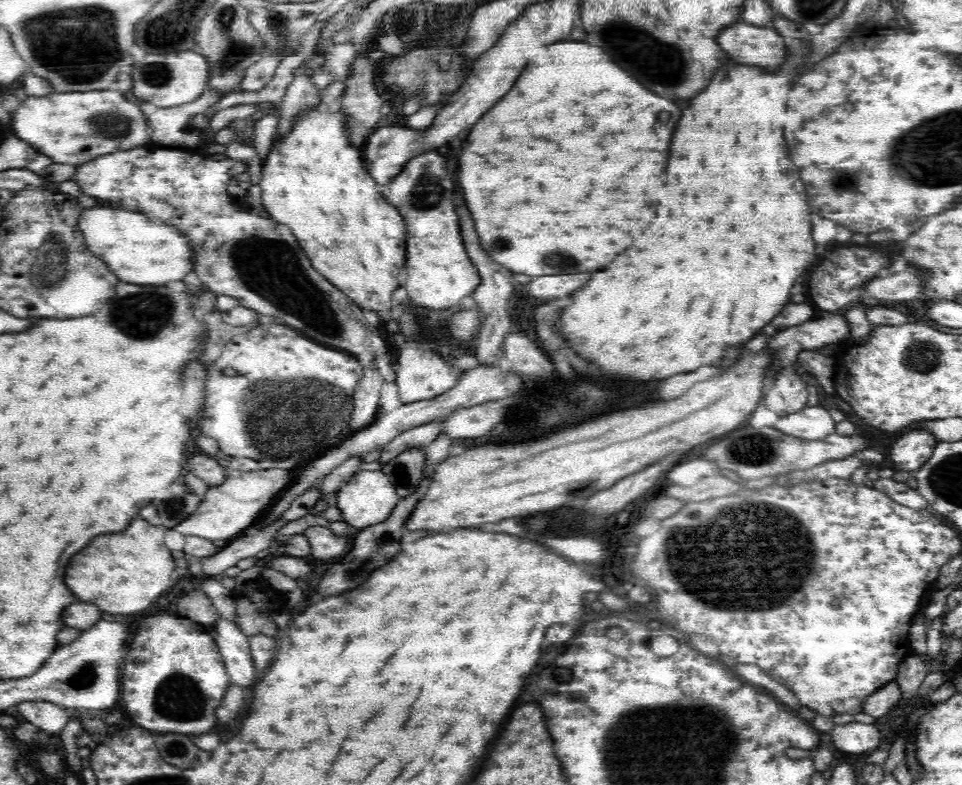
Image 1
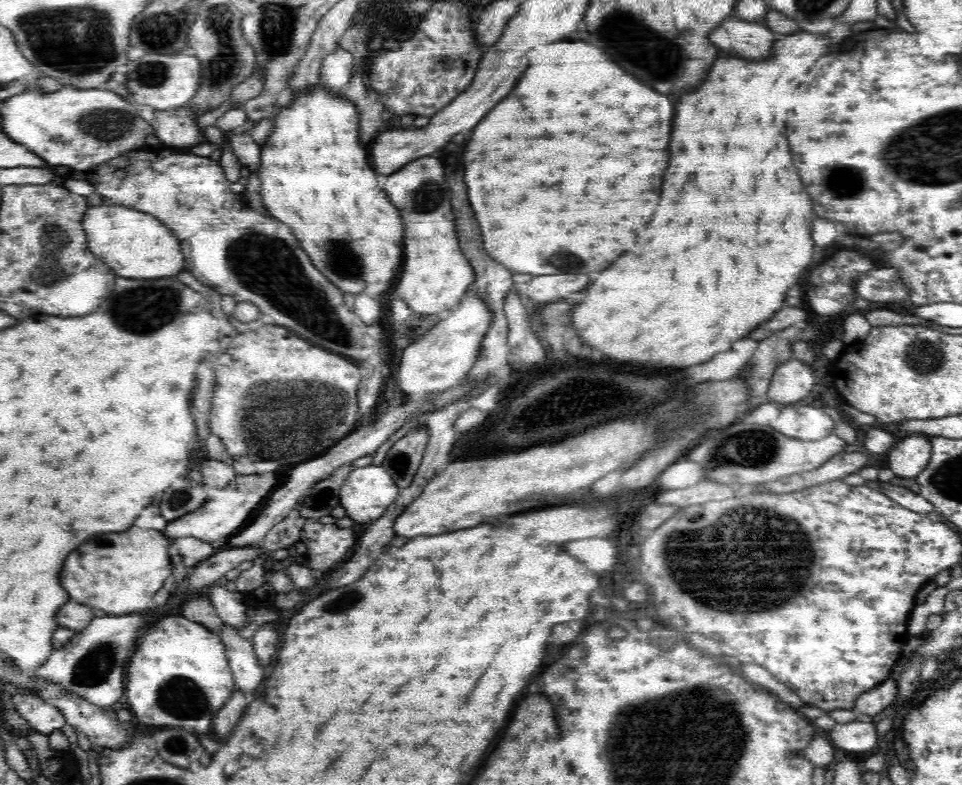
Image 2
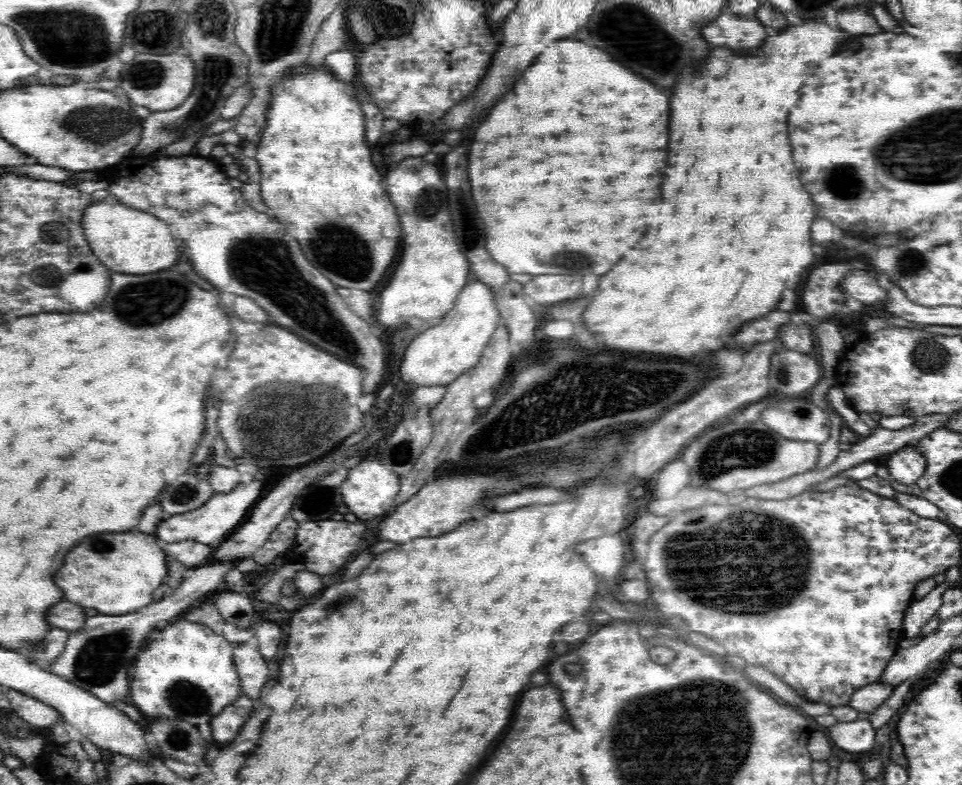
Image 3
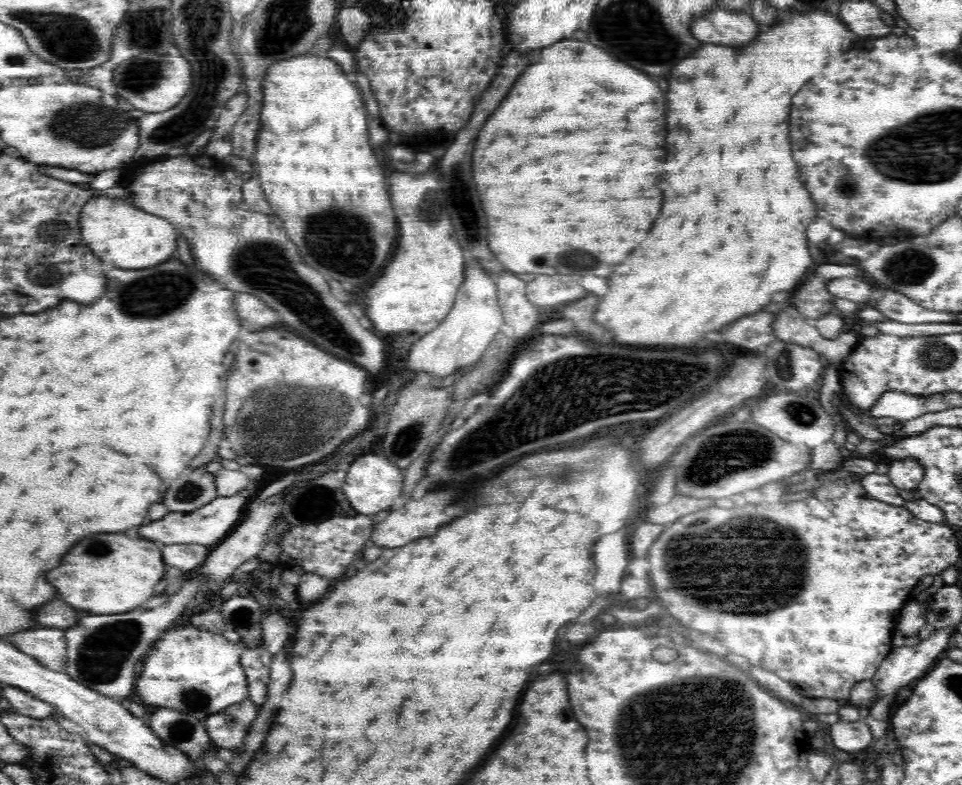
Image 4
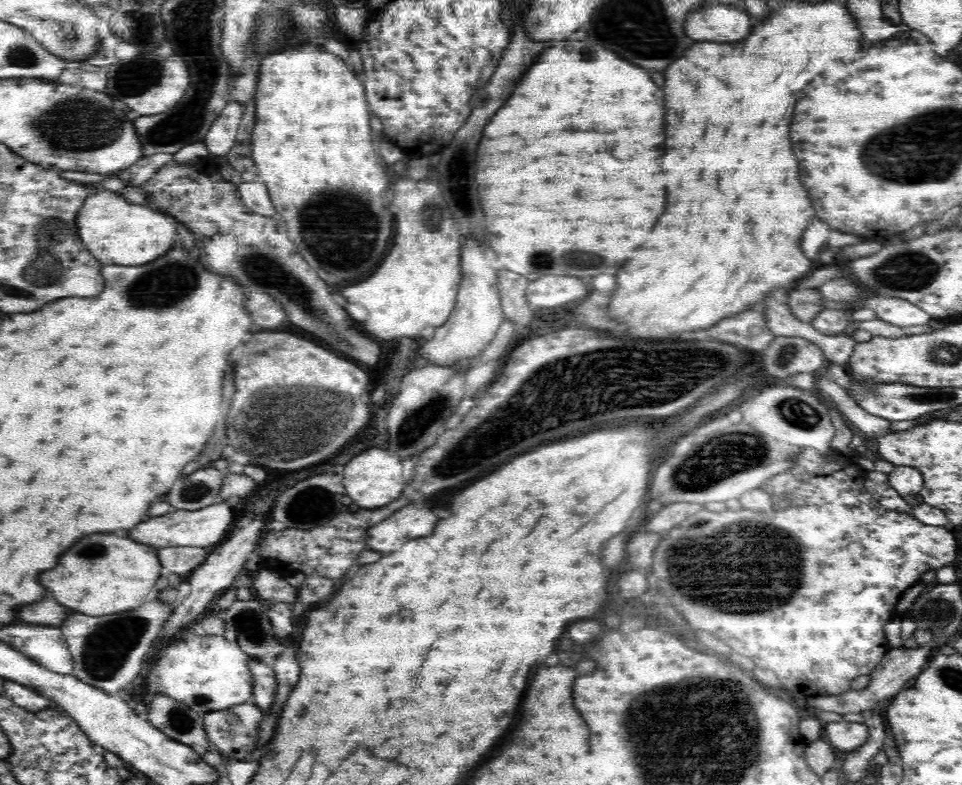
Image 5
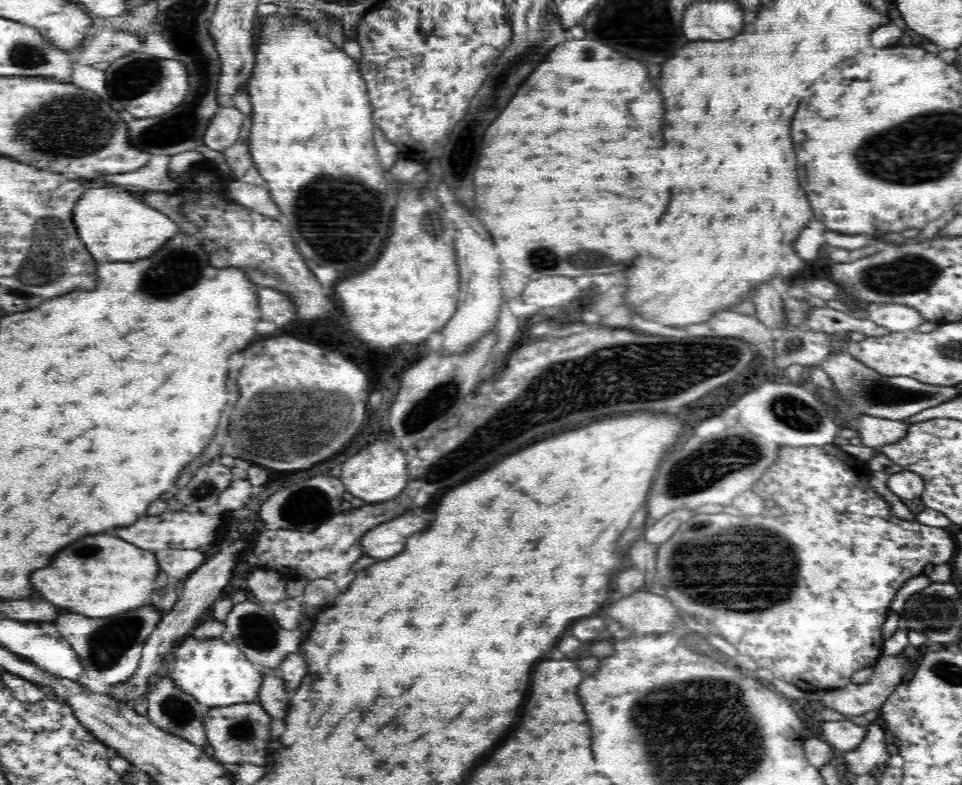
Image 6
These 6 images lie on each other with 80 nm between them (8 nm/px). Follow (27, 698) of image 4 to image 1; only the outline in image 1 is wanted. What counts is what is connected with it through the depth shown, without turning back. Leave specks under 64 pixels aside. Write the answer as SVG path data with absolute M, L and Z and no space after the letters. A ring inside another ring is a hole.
M24 701L16 706L22 718L44 730L47 734L59 733L70 720L70 710L48 701Z

